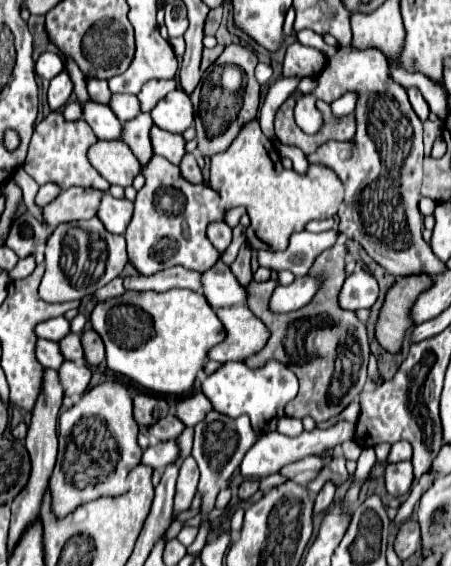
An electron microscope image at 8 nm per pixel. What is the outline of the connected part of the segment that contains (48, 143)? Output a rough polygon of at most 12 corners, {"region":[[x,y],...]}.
{"region":[[52,111],[34,127],[22,167],[54,181],[108,191],[88,161],[98,137],[84,119]]}

